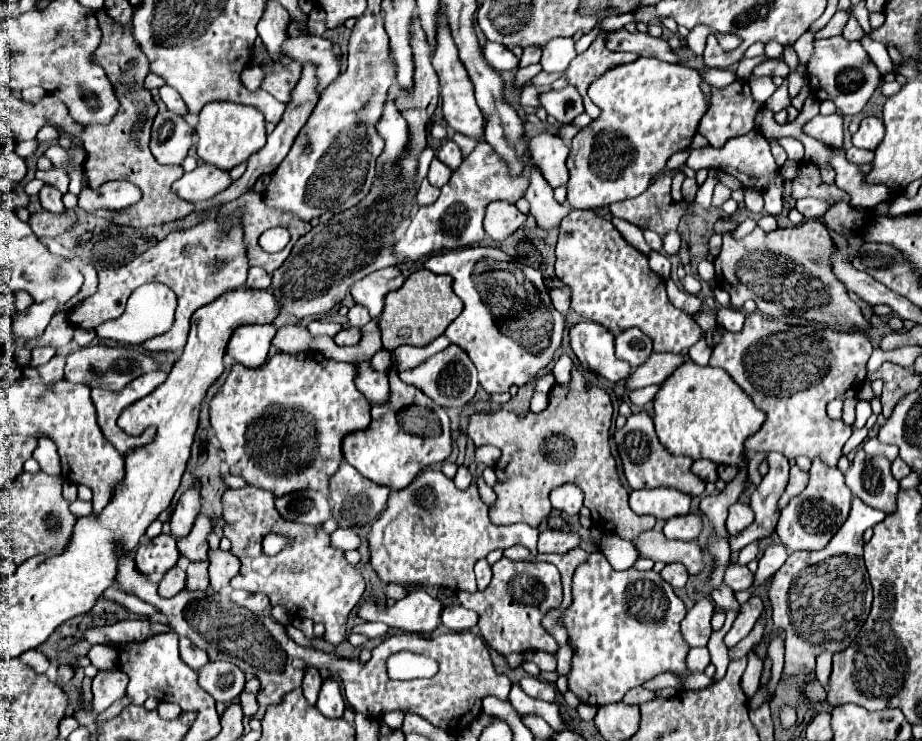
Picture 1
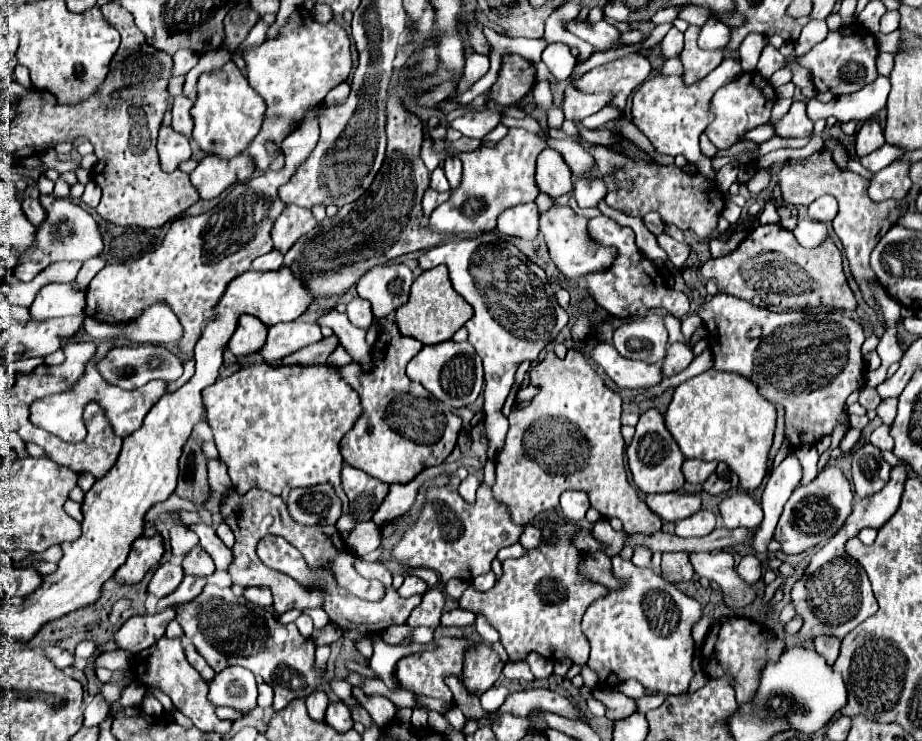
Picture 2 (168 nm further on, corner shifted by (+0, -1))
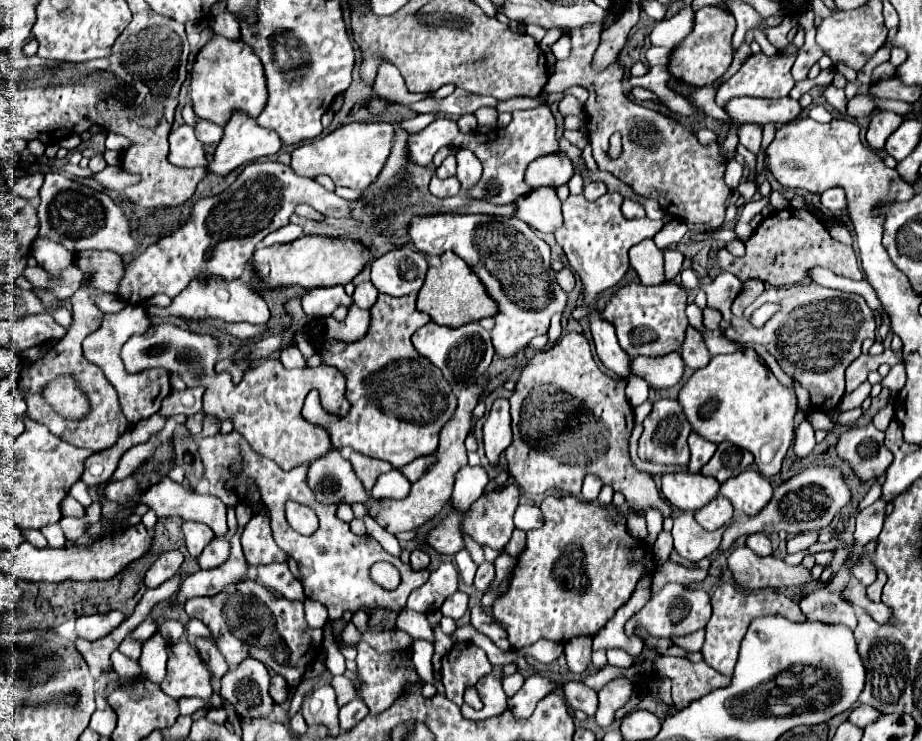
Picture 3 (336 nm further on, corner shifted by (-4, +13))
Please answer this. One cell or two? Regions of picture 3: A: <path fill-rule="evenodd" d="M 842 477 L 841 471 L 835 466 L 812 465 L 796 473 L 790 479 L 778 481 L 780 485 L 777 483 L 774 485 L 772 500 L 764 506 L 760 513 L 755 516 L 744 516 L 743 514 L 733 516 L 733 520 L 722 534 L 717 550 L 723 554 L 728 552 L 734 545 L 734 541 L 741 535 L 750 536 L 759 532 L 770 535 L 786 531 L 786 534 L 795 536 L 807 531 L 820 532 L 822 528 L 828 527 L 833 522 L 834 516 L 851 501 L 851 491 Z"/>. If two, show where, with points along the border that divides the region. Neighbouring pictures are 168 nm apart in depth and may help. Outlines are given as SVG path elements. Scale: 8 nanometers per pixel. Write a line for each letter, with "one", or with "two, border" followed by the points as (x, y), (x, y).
A: one

